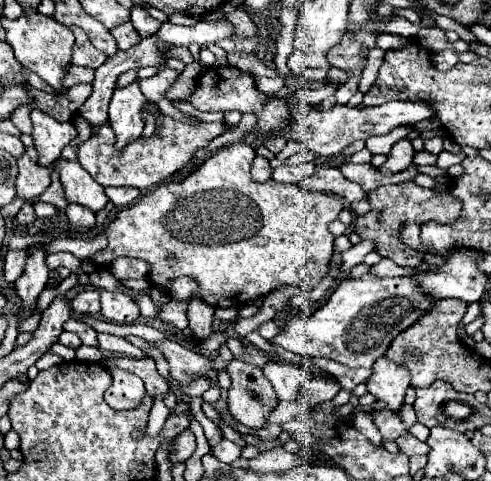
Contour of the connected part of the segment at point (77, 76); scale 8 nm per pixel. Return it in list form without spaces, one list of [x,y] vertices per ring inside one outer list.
[[[71,64],[67,76],[65,76],[65,90],[73,84],[81,84],[81,82],[87,82],[87,84],[93,84],[93,78],[95,78],[95,70],[91,68],[83,68],[83,66],[77,66],[77,64]]]

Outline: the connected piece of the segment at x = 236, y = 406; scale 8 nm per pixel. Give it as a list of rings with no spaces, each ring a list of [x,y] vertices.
[[[231,358],[227,362],[231,376],[229,412],[245,426],[257,430],[263,426],[269,412],[277,406],[277,396],[263,372],[247,362]]]

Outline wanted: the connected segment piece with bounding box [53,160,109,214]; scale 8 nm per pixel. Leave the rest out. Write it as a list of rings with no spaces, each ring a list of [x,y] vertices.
[[[57,160],[53,164],[55,170],[61,174],[61,182],[65,188],[65,196],[73,204],[81,204],[89,208],[91,212],[99,212],[105,208],[109,202],[105,188],[101,184],[95,184],[91,176],[87,176],[85,168],[79,162],[67,162],[67,160]]]

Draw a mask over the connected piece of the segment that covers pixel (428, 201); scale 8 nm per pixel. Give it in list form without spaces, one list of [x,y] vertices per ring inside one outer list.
[[[413,180],[393,184],[393,186],[381,186],[381,188],[369,192],[367,200],[371,204],[371,212],[365,216],[359,216],[355,220],[355,232],[359,234],[361,240],[373,240],[375,252],[381,258],[391,258],[395,264],[409,266],[409,268],[417,268],[419,264],[423,264],[425,252],[405,246],[405,242],[401,240],[401,228],[407,222],[415,222],[421,226],[429,220],[435,220],[441,224],[453,224],[457,220],[457,216],[461,214],[461,204],[459,204],[459,200],[455,200],[455,196],[449,194],[449,190],[423,188],[423,186],[415,184]]]

